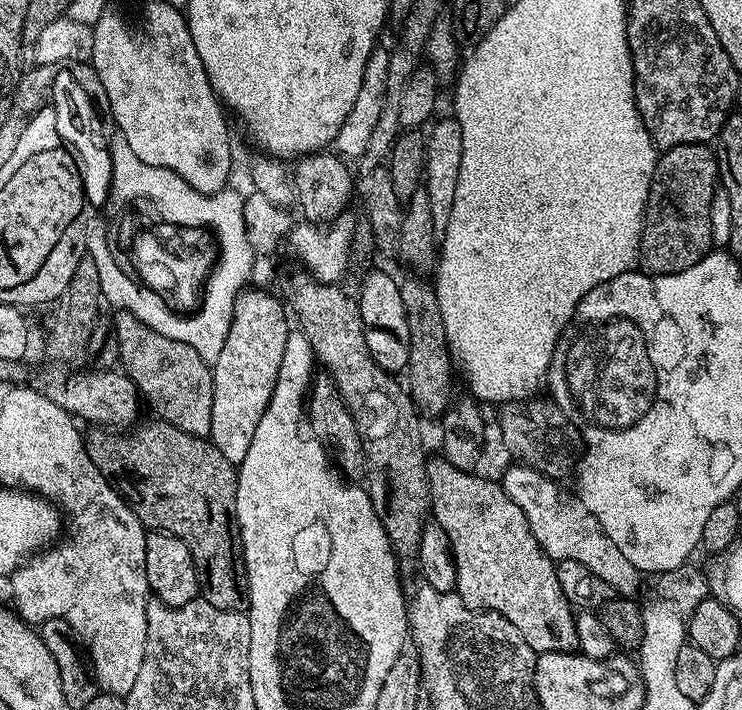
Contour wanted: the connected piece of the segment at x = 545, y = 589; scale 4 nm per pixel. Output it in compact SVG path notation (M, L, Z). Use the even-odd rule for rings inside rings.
M440 454L431 457L428 460L428 499L430 501L430 516L435 523L442 526L442 530L446 530L446 538L450 538L450 546L452 547L452 557L456 563L456 595L462 598L462 602L467 608L477 610L487 610L495 615L506 618L506 622L510 622L518 630L518 634L522 634L522 638L526 638L526 642L532 647L536 653L542 652L576 652L579 649L578 630L576 629L577 613L574 611L570 601L566 598L566 594L562 594L562 586L558 586L558 574L556 573L556 564L542 550L542 546L538 546L538 538L534 538L534 534L530 530L530 522L526 522L526 514L522 514L522 510L518 508L518 503L514 502L510 495L507 494L503 485L496 480L487 480L484 476L478 476L475 471L463 472L457 466L452 466L450 462L444 460Z

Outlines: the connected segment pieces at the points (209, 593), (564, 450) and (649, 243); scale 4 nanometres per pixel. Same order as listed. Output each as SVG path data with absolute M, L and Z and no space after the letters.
M152 418L149 424L139 424L131 430L93 427L92 433L84 436L90 462L94 462L101 474L112 481L116 491L136 511L136 517L145 529L169 532L186 542L186 550L190 550L190 558L194 558L194 570L203 600L210 602L210 606L218 606L218 610L244 612L248 606L248 577L244 571L240 530L236 526L237 465L222 458L222 450L215 448L211 439L186 434L186 430L178 430L178 426L170 426L170 422L159 418Z
M533 398L515 404L505 404L499 409L500 432L504 435L504 444L517 456L517 461L523 462L529 468L536 468L544 475L555 480L562 477L571 477L575 473L582 455L582 437L577 428L575 419L569 413L564 412L551 399Z
M683 144L682 146L674 146L673 148L665 148L659 153L656 161L656 169L652 175L650 182L650 190L648 191L648 201L646 202L646 210L644 211L644 229L640 235L640 255L638 257L638 264L643 271L654 276L665 276L666 274L674 274L686 270L690 266L694 266L702 259L703 256L708 255L710 249L713 247L712 233L709 232L710 225L710 203L708 202L708 184L717 187L718 173L716 171L716 153L708 144Z

